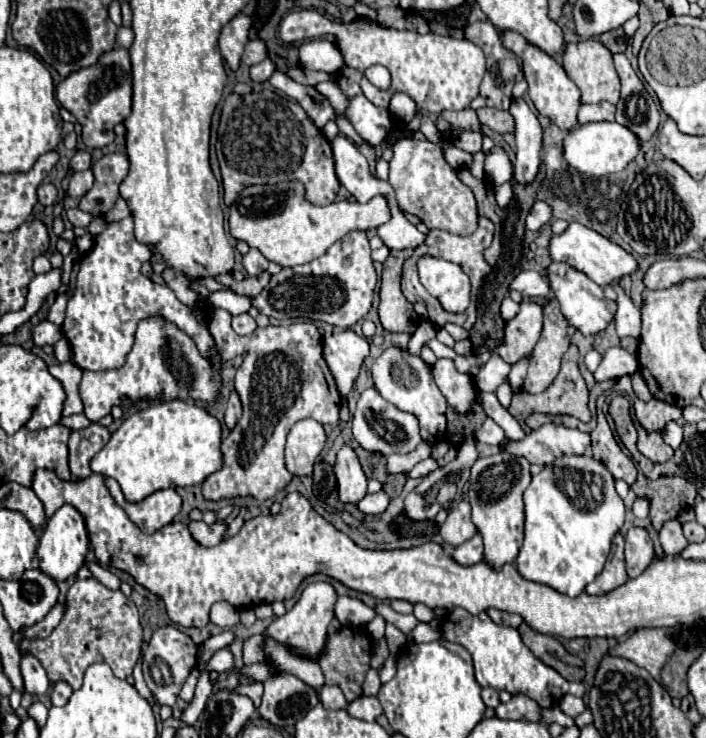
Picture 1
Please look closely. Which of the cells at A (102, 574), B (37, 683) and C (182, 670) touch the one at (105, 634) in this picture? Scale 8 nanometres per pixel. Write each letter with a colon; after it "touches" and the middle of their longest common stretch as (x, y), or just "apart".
A: touches (104, 584)
B: touches (41, 665)
C: touches (141, 650)

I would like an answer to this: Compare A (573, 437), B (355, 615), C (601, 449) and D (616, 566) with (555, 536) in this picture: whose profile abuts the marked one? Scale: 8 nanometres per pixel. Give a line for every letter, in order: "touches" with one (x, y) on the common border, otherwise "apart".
A: touches (562, 456)
B: apart
C: touches (603, 464)
D: touches (605, 561)

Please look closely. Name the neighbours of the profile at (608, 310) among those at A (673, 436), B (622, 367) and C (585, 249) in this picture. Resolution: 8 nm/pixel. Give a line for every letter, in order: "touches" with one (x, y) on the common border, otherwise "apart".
A: apart
B: apart
C: touches (580, 271)

